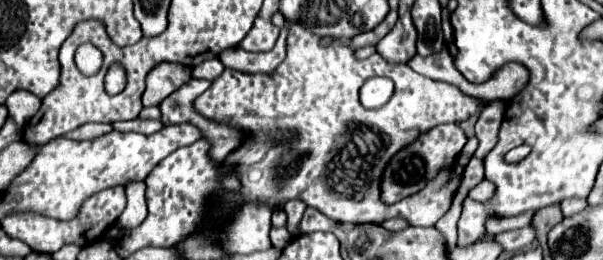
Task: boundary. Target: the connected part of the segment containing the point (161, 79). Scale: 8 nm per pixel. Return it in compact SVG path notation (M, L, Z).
M158 63L148 75L148 85L142 93L141 101L144 107L160 105L164 97L176 91L190 79L190 69L182 63Z

